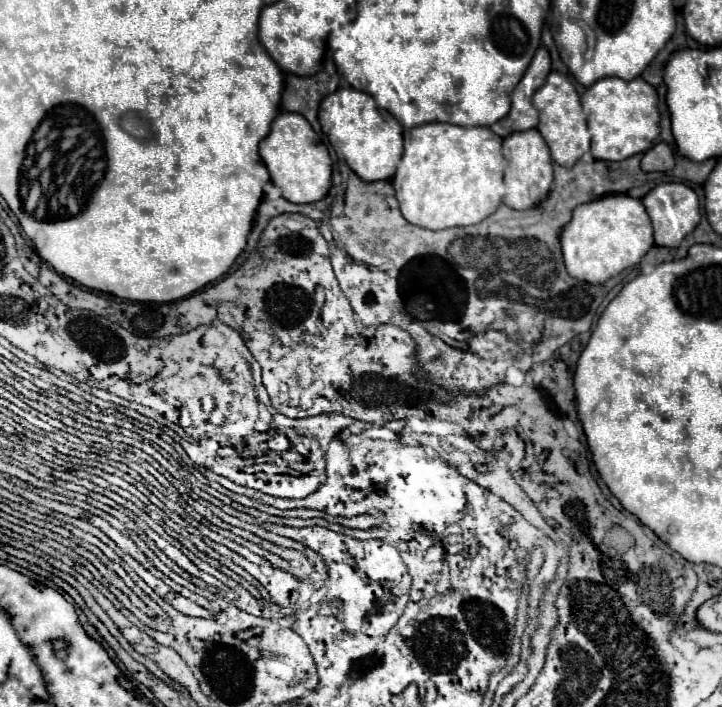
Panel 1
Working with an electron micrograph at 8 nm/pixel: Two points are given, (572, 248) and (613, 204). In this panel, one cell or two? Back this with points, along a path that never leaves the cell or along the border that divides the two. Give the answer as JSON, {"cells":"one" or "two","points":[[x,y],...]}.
{"cells":"one","points":[[591,223]]}

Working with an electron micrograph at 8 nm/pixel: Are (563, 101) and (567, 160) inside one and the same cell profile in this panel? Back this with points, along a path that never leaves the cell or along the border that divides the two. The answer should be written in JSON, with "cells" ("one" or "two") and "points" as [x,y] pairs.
{"cells":"one","points":[[560,111]]}

